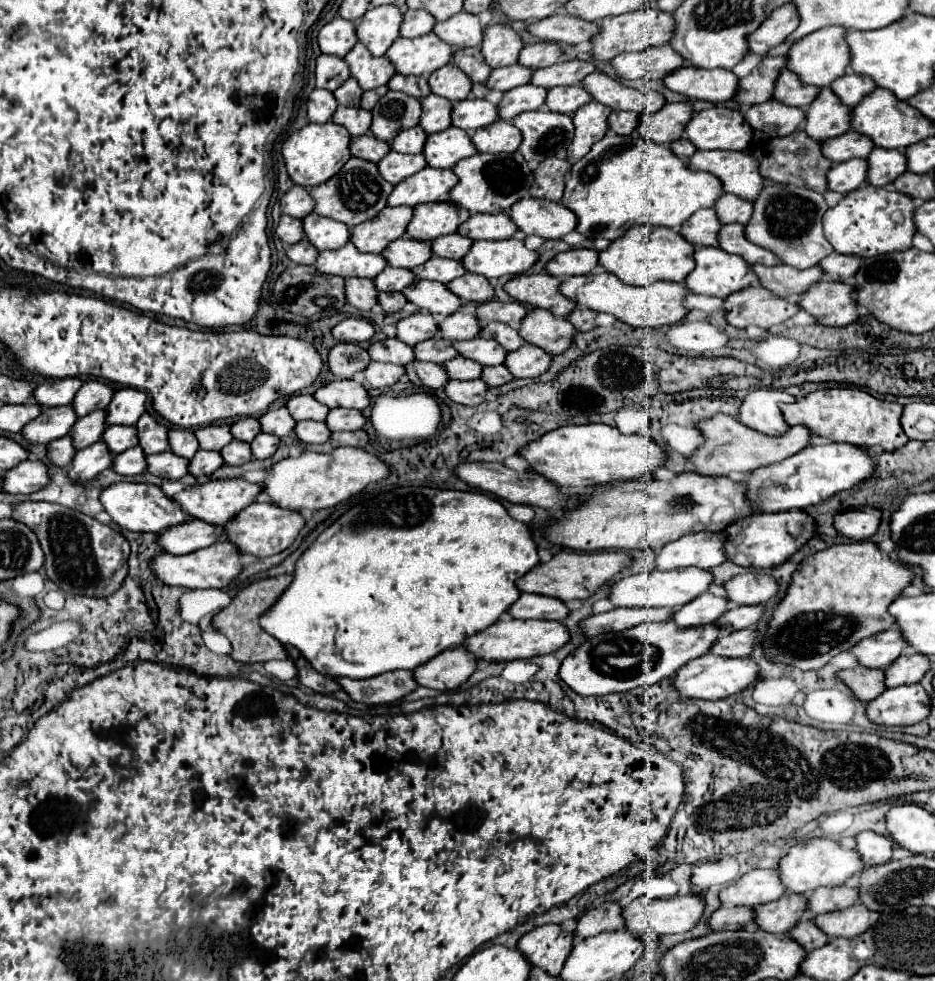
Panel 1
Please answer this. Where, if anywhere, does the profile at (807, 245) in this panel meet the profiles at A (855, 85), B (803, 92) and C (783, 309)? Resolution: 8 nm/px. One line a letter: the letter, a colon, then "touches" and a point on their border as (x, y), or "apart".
A: apart
B: apart
C: apart

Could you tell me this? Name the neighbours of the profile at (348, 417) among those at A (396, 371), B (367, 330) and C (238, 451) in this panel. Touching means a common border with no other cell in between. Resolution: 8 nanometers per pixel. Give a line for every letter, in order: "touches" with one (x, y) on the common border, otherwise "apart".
A: apart
B: apart
C: apart

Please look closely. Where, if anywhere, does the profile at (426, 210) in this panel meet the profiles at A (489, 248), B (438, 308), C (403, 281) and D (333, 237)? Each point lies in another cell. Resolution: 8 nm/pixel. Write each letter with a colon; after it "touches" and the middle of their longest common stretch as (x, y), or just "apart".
A: apart
B: apart
C: apart
D: apart

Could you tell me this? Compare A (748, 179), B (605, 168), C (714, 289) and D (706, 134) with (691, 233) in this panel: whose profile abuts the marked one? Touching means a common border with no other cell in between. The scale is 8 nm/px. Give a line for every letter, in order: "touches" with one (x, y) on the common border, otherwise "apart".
A: apart
B: touches (694, 212)
C: touches (706, 246)
D: apart

